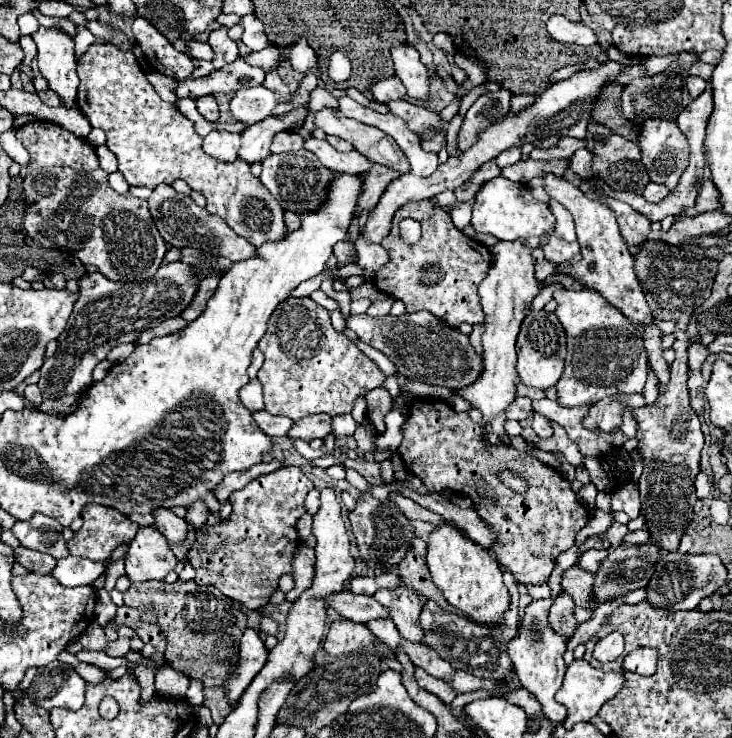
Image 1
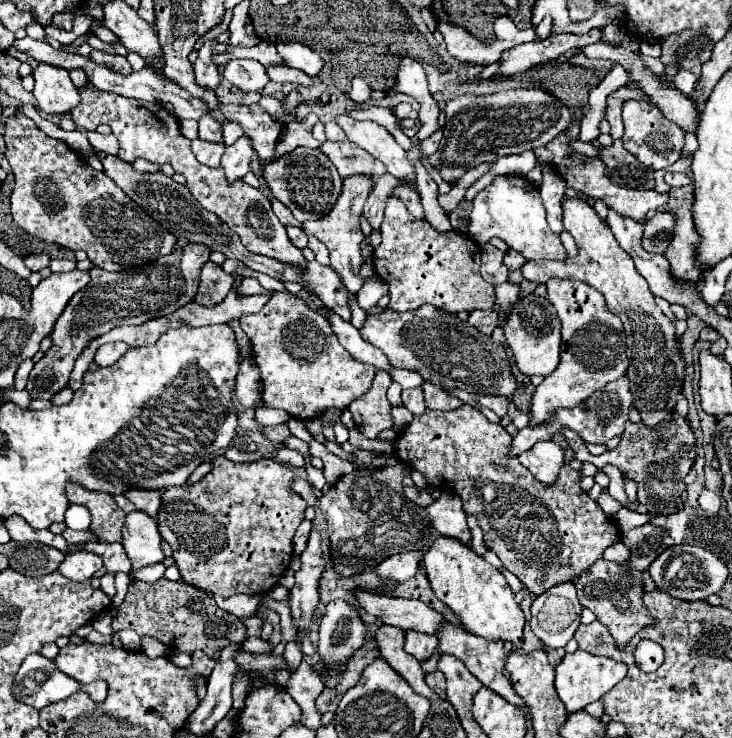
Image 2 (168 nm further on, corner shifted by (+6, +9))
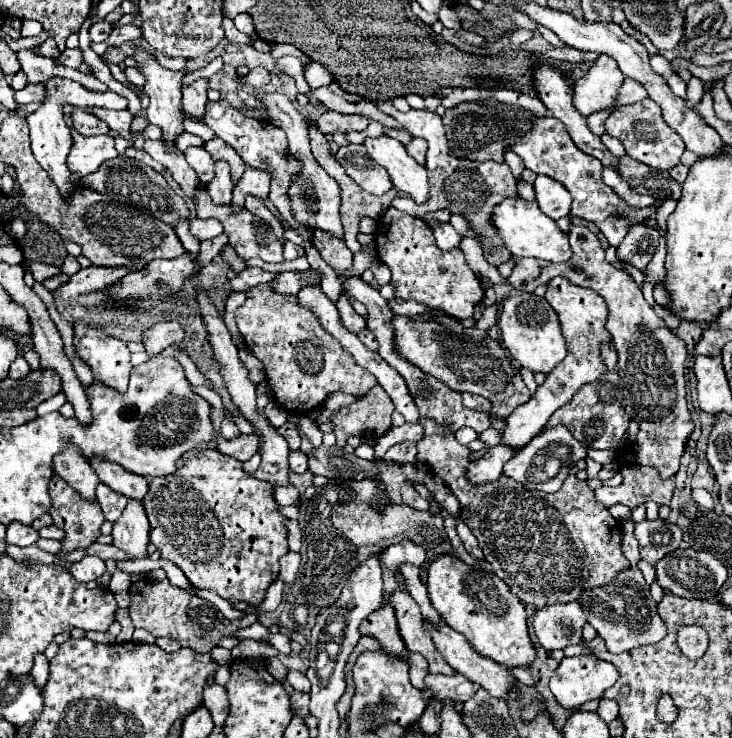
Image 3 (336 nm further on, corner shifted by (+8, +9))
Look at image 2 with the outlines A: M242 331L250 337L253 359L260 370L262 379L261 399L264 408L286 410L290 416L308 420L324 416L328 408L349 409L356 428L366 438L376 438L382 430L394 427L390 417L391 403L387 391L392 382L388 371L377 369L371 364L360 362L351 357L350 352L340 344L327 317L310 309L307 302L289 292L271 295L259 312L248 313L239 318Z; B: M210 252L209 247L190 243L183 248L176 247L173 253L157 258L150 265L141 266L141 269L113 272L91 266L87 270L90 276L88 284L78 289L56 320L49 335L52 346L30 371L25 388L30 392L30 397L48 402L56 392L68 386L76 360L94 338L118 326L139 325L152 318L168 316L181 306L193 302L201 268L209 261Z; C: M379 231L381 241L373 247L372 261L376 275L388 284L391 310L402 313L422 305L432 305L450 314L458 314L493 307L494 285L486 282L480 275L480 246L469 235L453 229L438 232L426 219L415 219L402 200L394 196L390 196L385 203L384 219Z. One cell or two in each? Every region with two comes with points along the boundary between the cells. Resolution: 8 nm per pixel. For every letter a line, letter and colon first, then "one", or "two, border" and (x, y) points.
A: two, border (377, 369), (369, 388), (354, 399), (347, 406), (348, 408)
B: one
C: one

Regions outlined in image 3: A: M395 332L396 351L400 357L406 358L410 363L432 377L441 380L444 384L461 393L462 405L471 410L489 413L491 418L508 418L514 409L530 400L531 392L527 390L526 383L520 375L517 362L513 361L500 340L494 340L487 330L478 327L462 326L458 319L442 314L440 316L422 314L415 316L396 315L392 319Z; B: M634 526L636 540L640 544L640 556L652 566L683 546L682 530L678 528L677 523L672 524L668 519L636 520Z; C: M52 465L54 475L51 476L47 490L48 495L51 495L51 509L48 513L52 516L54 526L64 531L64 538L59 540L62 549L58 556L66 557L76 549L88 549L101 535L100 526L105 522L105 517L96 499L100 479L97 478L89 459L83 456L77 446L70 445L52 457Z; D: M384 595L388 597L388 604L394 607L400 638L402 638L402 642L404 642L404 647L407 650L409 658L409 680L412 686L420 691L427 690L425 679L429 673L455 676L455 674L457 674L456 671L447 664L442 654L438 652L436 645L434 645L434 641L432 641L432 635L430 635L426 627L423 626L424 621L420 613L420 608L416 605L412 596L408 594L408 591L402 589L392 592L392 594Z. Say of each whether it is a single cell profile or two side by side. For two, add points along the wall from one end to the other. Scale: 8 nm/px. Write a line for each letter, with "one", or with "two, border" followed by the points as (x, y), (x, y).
A: two, border (461, 393), (468, 391), (485, 397), (491, 404), (489, 413)
B: one
C: two, border (54, 473), (86, 500), (95, 499)
D: two, border (408, 654), (410, 652), (419, 653), (425, 659), (429, 672)

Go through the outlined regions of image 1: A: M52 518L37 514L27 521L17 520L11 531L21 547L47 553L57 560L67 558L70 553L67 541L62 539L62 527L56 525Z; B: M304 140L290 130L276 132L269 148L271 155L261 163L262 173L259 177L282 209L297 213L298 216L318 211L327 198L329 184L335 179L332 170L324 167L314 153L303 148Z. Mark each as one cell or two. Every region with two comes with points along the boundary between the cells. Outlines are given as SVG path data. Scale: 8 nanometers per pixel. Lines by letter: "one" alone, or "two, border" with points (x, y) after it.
A: one
B: two, border (302, 148), (286, 152), (271, 154)

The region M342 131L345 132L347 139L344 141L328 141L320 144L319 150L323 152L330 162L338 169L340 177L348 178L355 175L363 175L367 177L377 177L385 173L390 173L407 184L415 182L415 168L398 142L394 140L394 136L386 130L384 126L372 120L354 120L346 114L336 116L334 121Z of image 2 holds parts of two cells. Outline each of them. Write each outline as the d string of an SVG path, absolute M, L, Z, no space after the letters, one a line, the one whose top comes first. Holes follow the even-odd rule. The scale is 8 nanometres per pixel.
M346 114L336 116L334 121L345 132L347 140L366 149L382 162L387 173L407 184L415 182L415 168L394 136L384 126L372 120L354 120Z
M347 139L344 141L326 140L320 144L319 150L330 159L343 179L355 175L375 178L387 173L382 162L369 154L366 149L360 148Z

